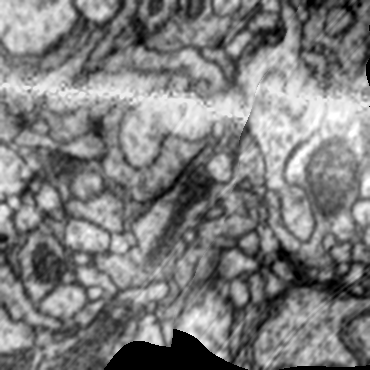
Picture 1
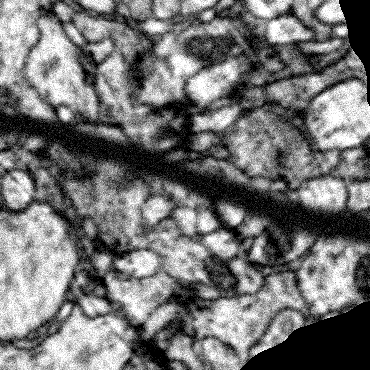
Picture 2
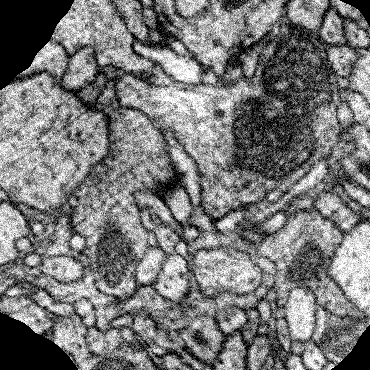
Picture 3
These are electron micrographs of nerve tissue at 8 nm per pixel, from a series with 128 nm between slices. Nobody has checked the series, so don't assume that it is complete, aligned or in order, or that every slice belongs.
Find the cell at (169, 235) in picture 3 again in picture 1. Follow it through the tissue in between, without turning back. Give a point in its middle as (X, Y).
(106, 213)

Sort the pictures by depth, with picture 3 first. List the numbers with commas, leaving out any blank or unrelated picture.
3, 2, 1

